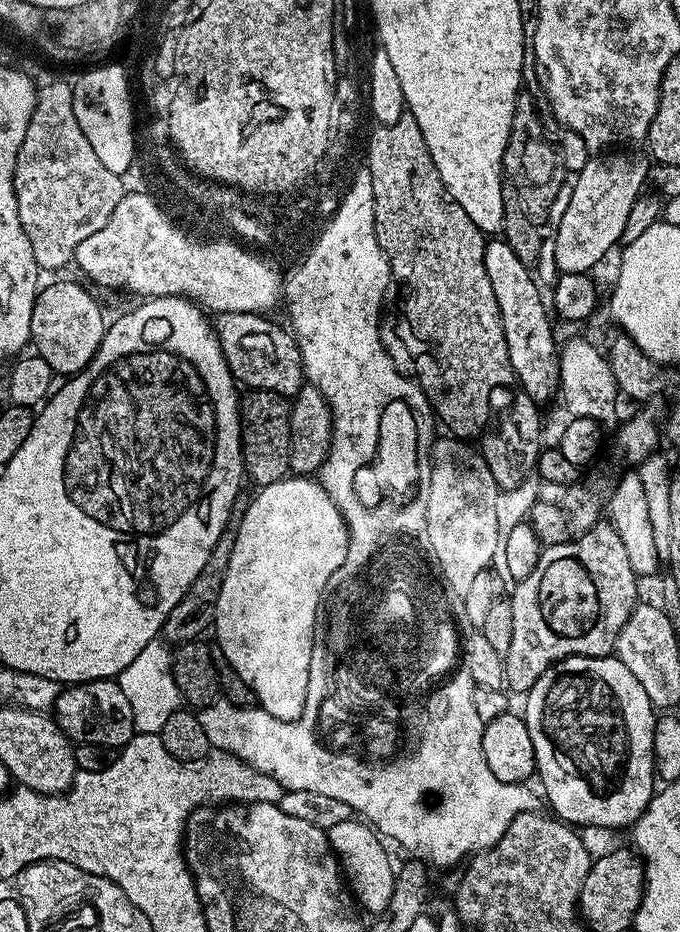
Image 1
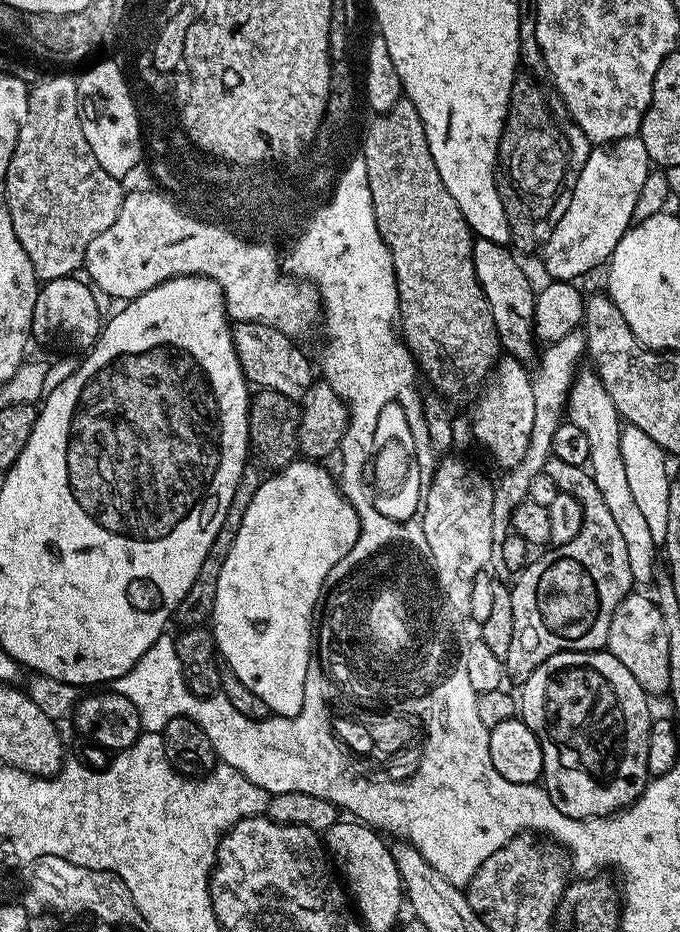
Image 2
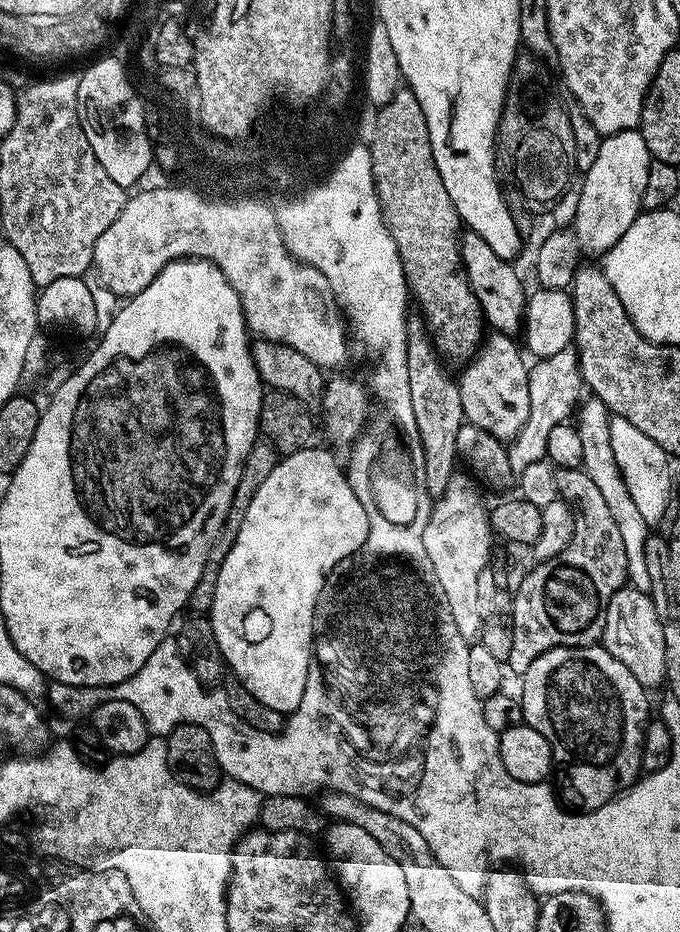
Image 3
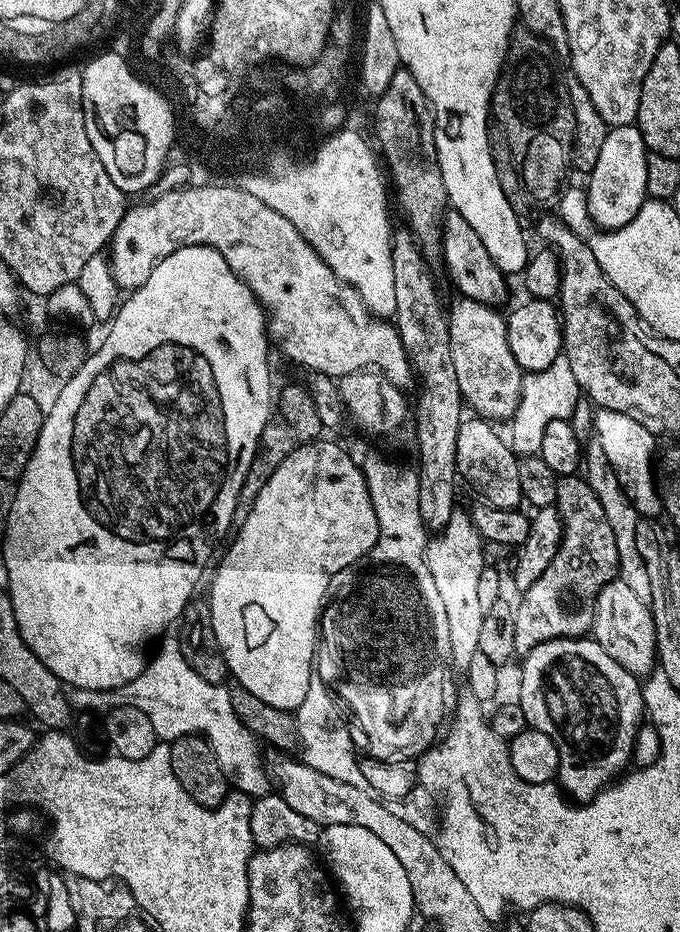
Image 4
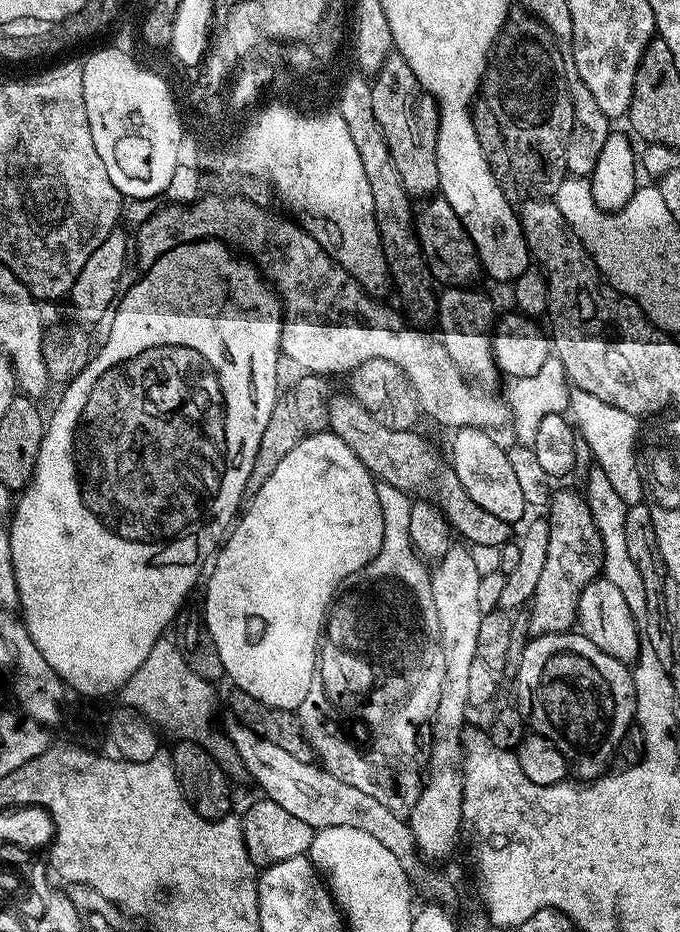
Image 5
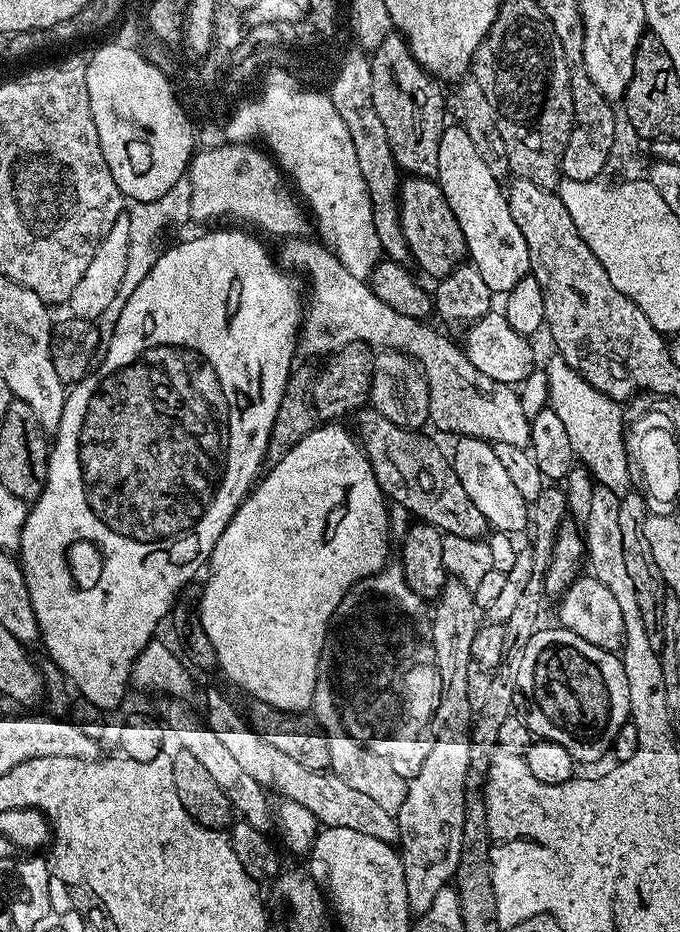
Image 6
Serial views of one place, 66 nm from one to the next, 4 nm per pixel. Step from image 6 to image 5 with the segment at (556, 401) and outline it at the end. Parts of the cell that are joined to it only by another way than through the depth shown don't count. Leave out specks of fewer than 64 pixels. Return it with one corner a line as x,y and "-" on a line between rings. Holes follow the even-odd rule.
573,391
568,407
577,433
583,433
590,444
595,467
601,468
606,478
610,478
614,490
618,490
618,498
629,506
641,503
645,499
644,486
646,490
646,480
640,477
640,464
636,461
636,439
640,436
641,421
626,414
626,410
618,410
618,406
610,406
602,402
602,398
585,392

